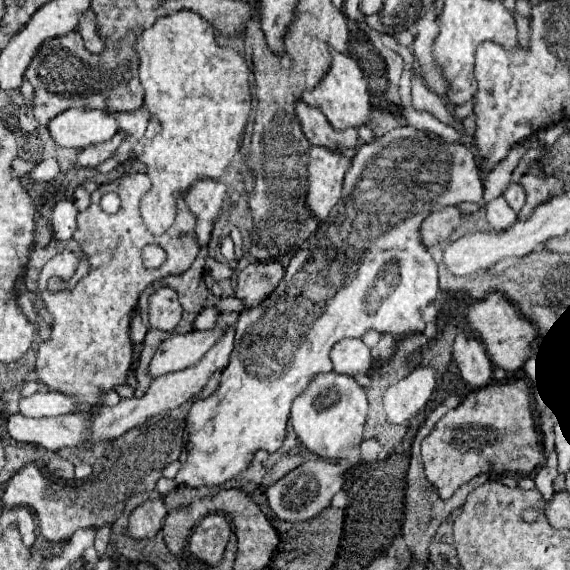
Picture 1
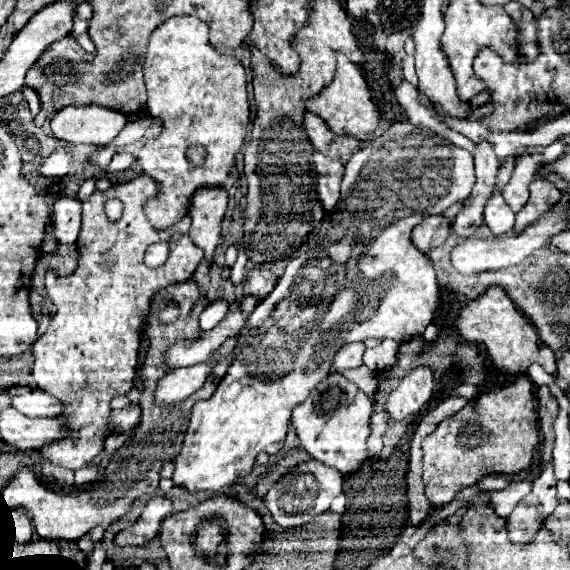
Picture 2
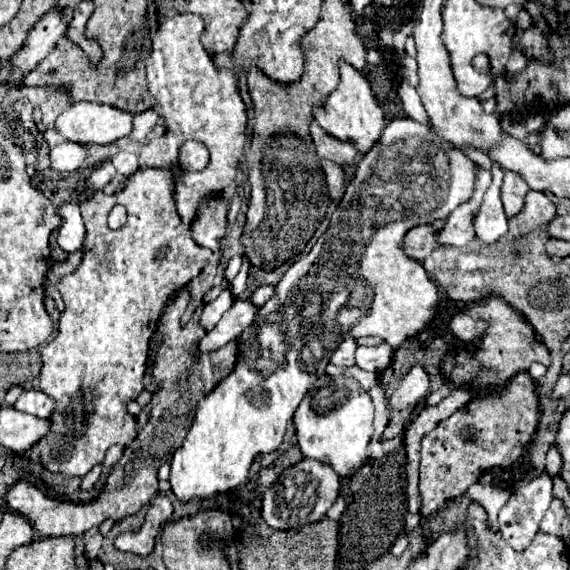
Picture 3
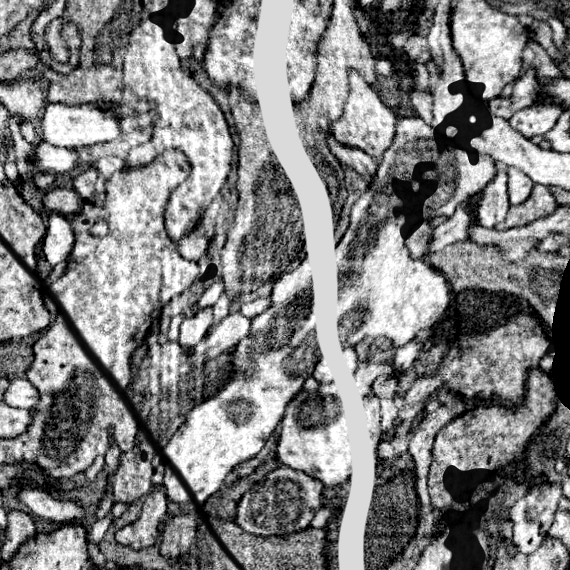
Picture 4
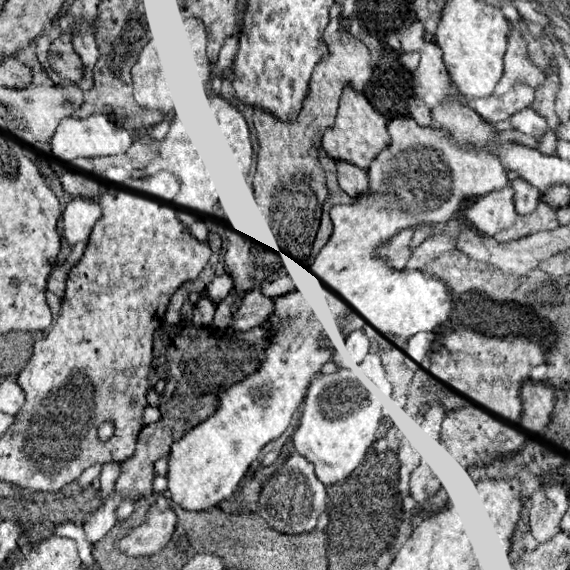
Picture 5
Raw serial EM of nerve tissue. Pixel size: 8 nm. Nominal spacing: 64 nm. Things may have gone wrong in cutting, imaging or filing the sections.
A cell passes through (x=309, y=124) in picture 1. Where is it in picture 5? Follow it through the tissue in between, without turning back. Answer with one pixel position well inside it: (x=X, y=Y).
(x=353, y=180)

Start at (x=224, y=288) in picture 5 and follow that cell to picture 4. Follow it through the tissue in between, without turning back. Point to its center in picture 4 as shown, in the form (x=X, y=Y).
(x=210, y=297)

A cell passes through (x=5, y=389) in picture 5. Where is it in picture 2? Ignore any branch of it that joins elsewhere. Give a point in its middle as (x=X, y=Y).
(x=38, y=404)

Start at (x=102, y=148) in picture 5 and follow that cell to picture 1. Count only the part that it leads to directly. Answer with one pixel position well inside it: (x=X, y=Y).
(x=75, y=129)

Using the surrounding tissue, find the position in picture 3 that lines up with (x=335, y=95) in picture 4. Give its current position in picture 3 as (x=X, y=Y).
(x=328, y=92)

